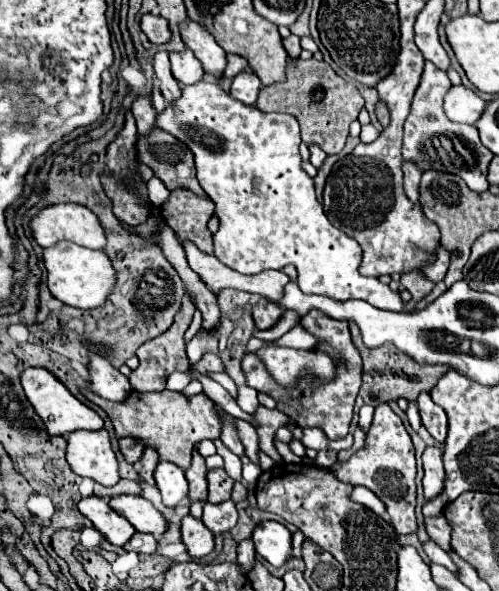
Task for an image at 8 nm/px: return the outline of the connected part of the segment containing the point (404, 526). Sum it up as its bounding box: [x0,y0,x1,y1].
[330,402,417,534]

